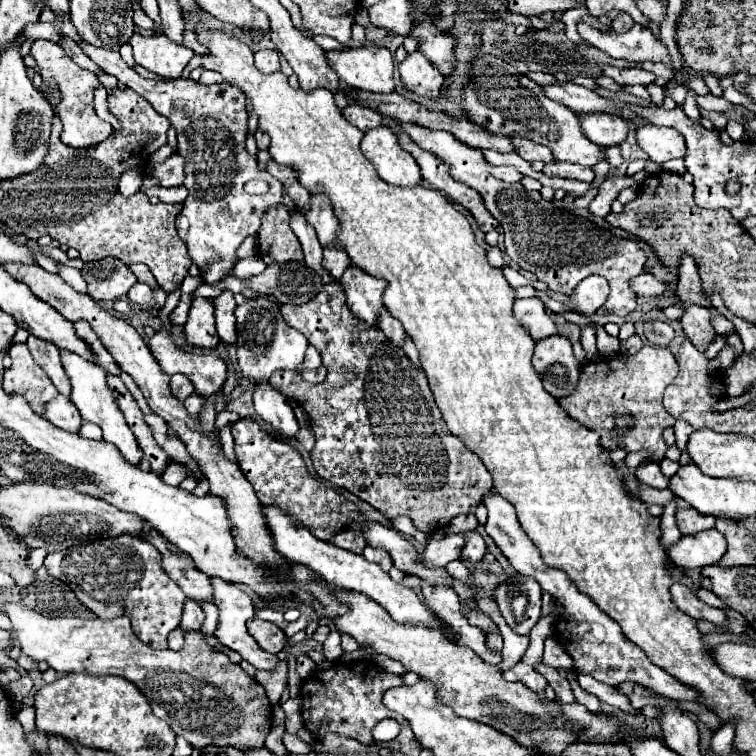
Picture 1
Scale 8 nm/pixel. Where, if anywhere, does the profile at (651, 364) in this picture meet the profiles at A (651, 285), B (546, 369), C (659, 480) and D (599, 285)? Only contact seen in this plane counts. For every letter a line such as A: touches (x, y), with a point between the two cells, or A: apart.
A: apart
B: touches (575, 385)
C: touches (652, 461)
D: apart

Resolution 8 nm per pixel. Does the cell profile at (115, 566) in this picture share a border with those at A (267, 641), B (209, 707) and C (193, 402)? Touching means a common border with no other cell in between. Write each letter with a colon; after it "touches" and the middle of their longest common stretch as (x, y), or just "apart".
A: apart
B: touches (134, 632)
C: apart

